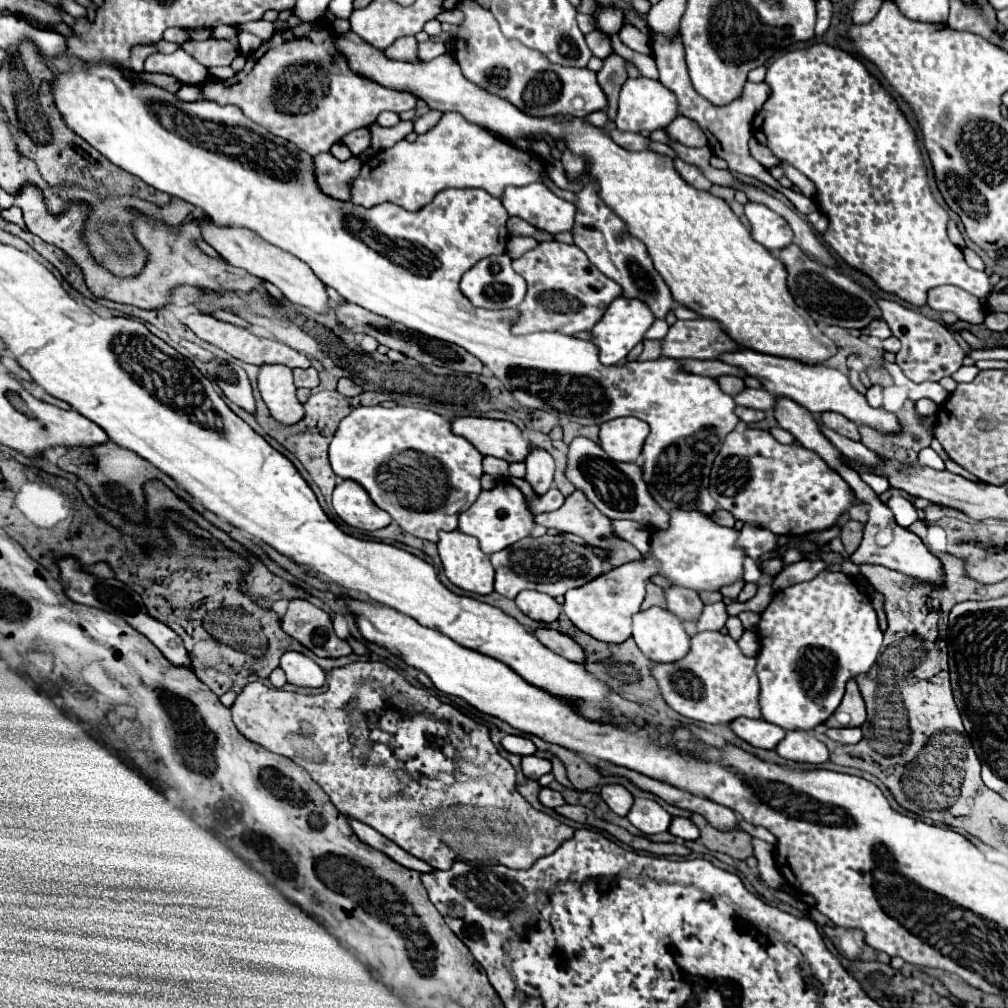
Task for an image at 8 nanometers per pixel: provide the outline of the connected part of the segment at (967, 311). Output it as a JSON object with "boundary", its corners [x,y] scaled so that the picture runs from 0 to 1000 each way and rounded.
{"boundary":[[[928,284],[920,292],[920,302],[932,310],[945,310],[961,321],[973,321],[977,315],[973,298],[949,284]]]}

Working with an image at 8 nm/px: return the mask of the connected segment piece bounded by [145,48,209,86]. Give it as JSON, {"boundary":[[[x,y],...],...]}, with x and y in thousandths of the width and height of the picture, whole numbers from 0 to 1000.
{"boundary":[[[176,48],[172,54],[154,52],[144,60],[144,71],[160,71],[176,77],[182,83],[201,83],[207,77],[207,69],[195,62],[182,48]]]}

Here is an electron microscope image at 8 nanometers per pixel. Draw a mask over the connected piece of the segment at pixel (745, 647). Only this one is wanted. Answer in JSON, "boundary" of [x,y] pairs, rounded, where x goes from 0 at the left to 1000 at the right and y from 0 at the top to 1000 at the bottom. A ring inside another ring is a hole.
{"boundary":[[[738,625],[738,628],[732,636],[732,641],[739,651],[751,651],[751,647],[753,647],[751,629],[747,626]]]}

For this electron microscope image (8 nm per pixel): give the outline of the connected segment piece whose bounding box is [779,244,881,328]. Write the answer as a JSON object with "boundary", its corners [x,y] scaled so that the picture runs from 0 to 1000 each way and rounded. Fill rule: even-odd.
{"boundary":[[[783,242],[781,246],[777,246],[773,250],[773,258],[781,266],[783,272],[781,284],[789,296],[789,302],[799,306],[809,319],[828,321],[836,325],[856,325],[866,315],[874,313],[874,308],[868,302],[868,298],[854,284],[850,284],[850,280],[846,280],[844,276],[832,272],[822,264],[805,258],[791,242]]]}

